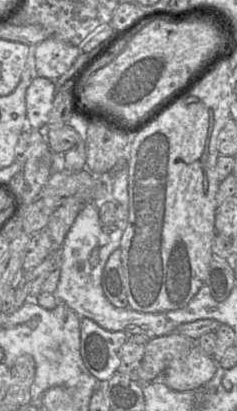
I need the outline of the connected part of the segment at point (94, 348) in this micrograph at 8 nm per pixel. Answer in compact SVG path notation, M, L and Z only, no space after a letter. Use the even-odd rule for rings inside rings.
M88 318L80 320L80 355L85 367L100 382L107 382L120 365L119 350L127 340L124 332L110 332Z

